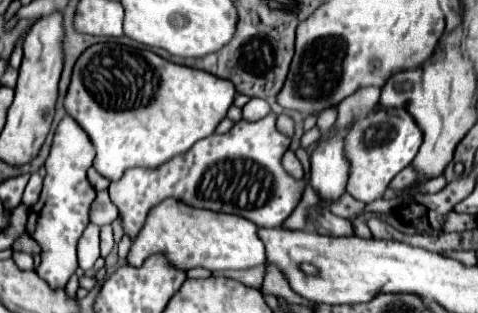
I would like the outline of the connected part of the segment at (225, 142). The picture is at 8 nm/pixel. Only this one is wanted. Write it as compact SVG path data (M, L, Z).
M275 114L257 122L239 120L227 134L211 134L197 142L185 158L173 158L161 170L127 170L121 182L109 186L111 202L119 208L123 232L133 242L141 232L147 214L163 198L175 198L191 208L237 214L261 228L281 226L301 202L305 180L293 178L281 164L289 138L275 126Z

